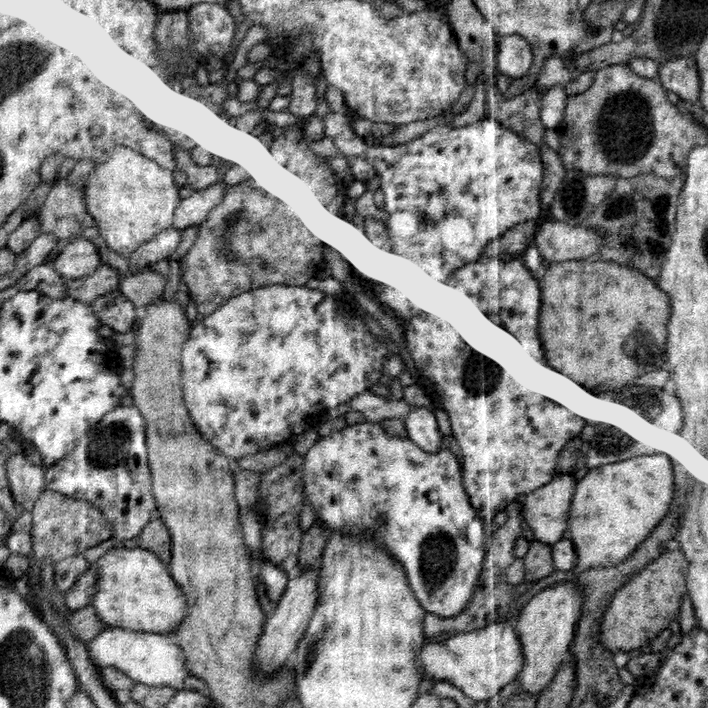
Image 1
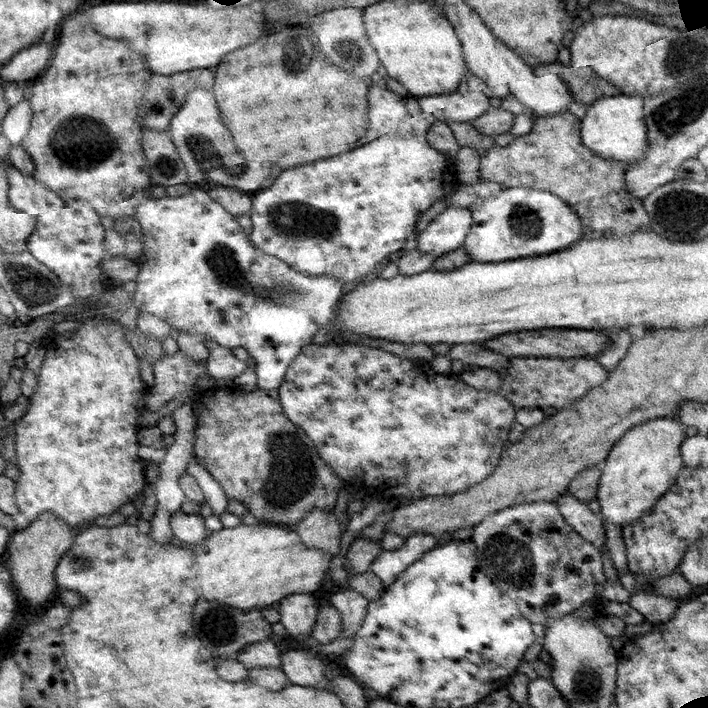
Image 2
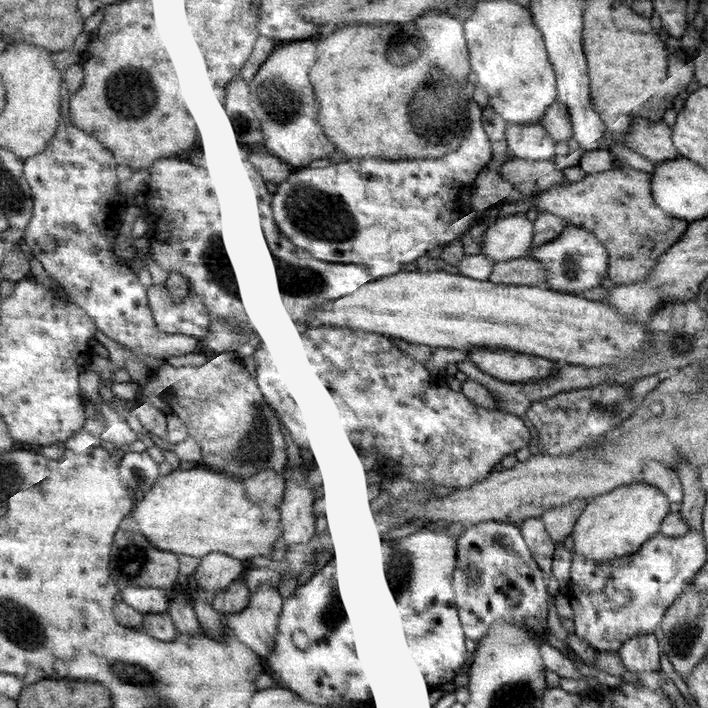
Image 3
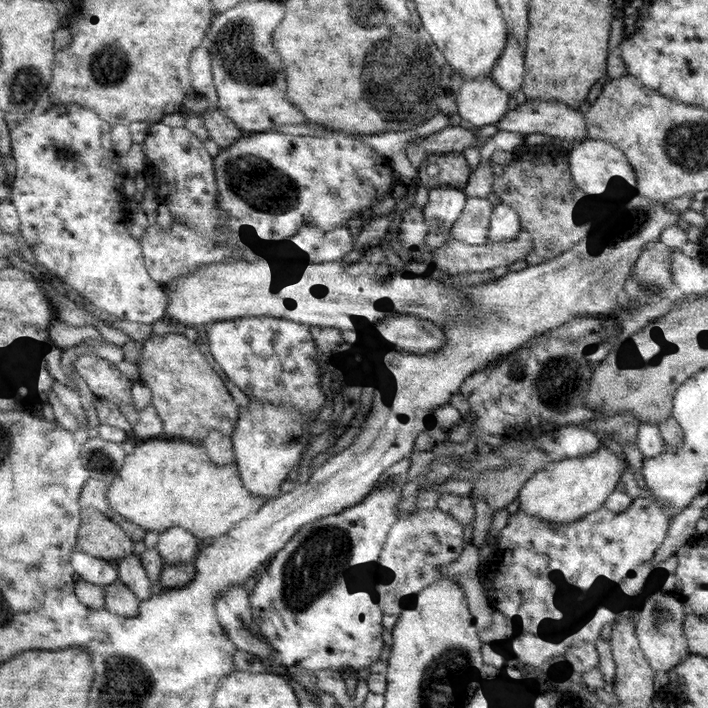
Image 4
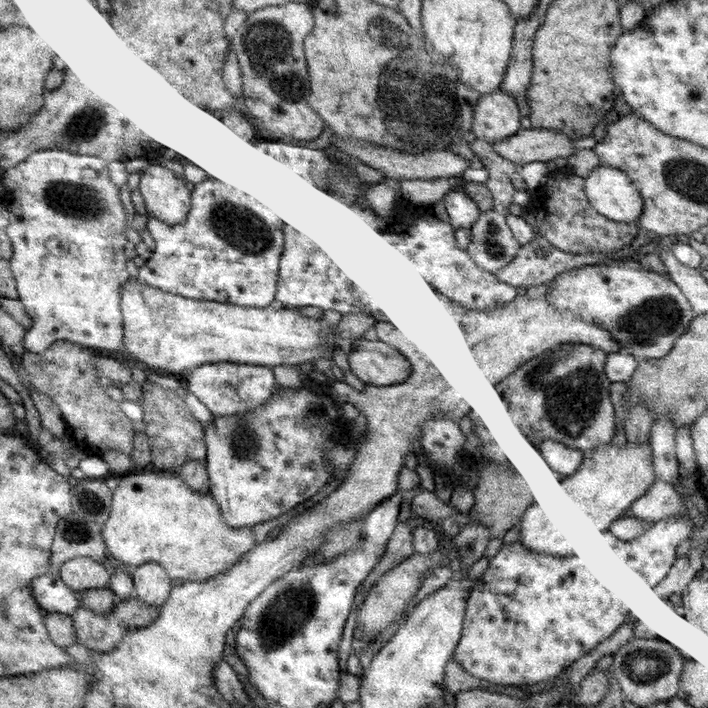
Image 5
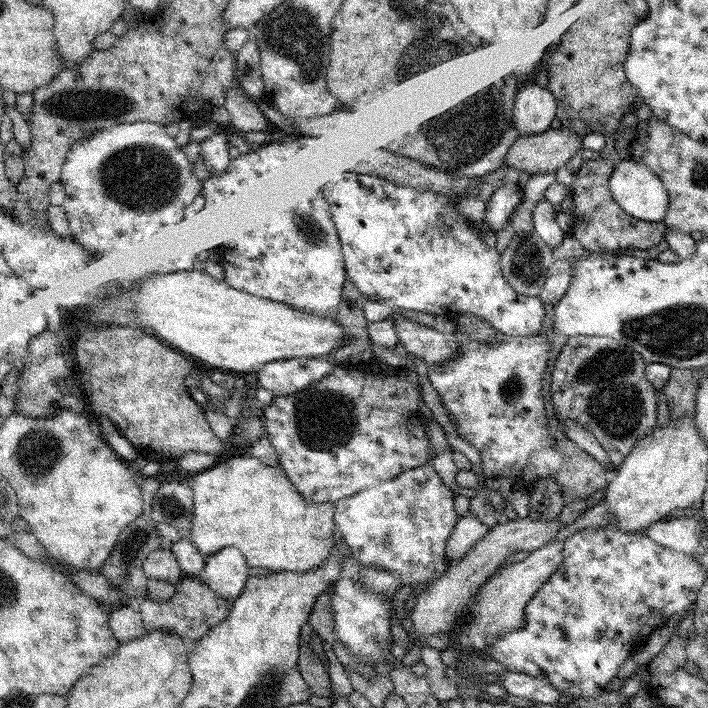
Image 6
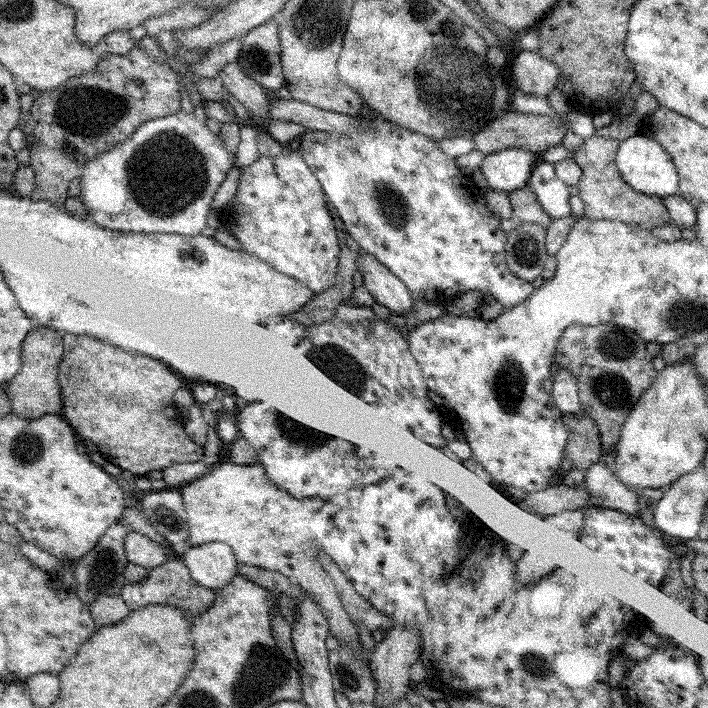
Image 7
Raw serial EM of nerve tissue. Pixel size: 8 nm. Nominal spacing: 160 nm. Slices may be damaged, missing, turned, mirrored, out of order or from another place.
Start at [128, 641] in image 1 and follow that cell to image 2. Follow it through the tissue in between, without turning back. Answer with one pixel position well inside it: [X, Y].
[698, 450]

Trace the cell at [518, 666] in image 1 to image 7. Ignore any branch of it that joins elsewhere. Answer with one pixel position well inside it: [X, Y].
[648, 168]

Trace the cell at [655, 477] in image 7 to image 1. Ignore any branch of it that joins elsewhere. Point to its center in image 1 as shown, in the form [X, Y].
[134, 591]

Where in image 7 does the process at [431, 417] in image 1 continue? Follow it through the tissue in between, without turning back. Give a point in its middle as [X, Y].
[507, 170]

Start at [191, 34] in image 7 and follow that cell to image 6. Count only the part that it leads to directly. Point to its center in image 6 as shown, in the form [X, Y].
[251, 4]

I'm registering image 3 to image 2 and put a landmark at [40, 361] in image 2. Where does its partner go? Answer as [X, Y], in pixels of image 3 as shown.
[8, 282]

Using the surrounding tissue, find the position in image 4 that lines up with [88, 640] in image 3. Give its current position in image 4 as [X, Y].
[54, 620]

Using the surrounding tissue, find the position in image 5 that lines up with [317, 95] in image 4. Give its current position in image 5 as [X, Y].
[335, 115]

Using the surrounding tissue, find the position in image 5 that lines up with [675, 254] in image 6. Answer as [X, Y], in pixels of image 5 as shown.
[646, 249]

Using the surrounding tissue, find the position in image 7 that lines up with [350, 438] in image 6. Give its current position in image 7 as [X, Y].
[331, 444]

